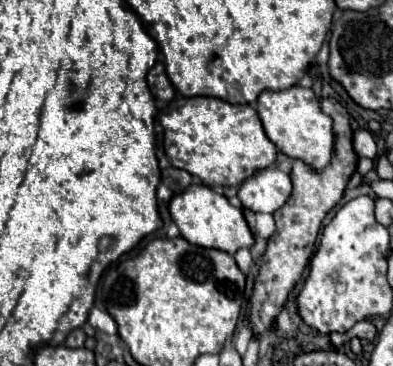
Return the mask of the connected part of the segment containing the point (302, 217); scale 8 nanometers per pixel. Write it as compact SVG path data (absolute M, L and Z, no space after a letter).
M332 97L322 101L322 111L326 115L332 117L334 121L334 157L330 161L330 165L326 165L326 169L310 169L304 161L294 161L290 177L292 177L292 195L286 201L284 207L280 207L274 213L276 219L276 231L272 233L272 237L268 239L268 247L262 255L262 263L260 263L260 271L254 283L254 291L250 297L250 325L252 325L252 333L256 339L260 339L260 335L264 335L266 331L274 329L274 321L276 315L282 311L288 295L292 293L292 289L296 287L296 283L300 281L308 259L314 251L314 241L316 235L320 231L320 225L326 217L326 213L342 199L344 189L350 181L350 177L356 173L358 167L358 155L354 153L352 147L352 129L350 129L350 115L348 111Z

